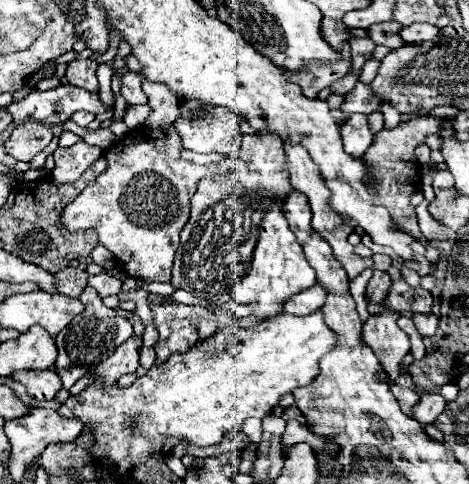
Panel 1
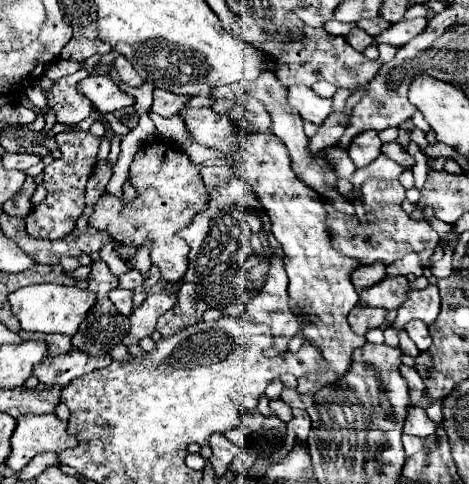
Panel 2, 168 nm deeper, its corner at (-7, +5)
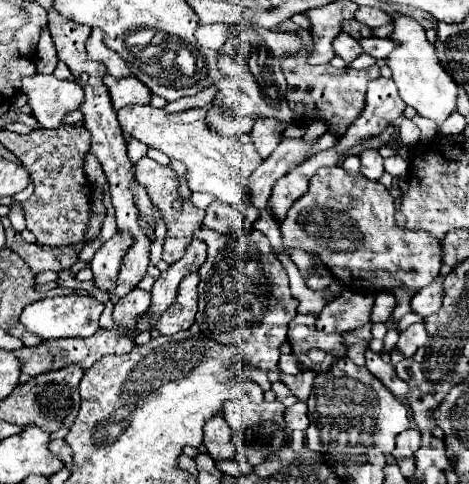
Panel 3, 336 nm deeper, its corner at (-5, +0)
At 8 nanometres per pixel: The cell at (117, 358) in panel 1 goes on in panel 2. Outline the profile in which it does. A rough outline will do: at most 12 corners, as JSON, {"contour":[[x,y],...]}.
{"contour":[[175,294],[147,296],[129,316],[125,346],[151,336],[159,314],[175,304]]}

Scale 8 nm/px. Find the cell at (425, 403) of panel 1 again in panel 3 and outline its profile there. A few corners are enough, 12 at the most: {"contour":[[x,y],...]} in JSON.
{"contour":[[405,429],[397,435],[393,457],[413,457],[421,445],[417,429]]}

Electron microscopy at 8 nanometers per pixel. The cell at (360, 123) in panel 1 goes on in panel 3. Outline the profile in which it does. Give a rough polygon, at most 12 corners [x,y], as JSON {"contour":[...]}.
{"contour":[[365,149],[361,175],[379,179],[383,175],[383,157],[377,149]]}

